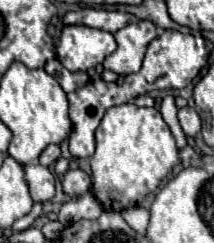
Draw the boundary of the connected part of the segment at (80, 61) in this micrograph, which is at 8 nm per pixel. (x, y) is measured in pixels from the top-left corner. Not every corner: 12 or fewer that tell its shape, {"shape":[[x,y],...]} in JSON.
{"shape":[[65,26],[57,58],[71,72],[101,64],[117,44],[111,32]]}

